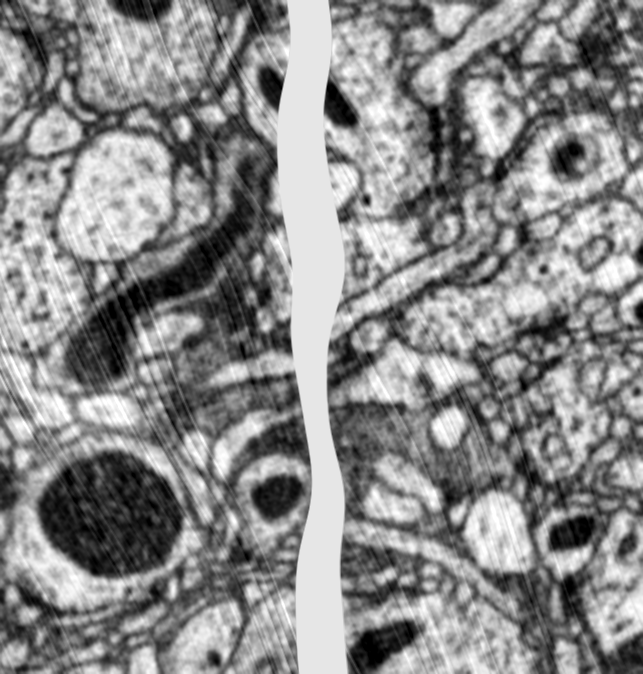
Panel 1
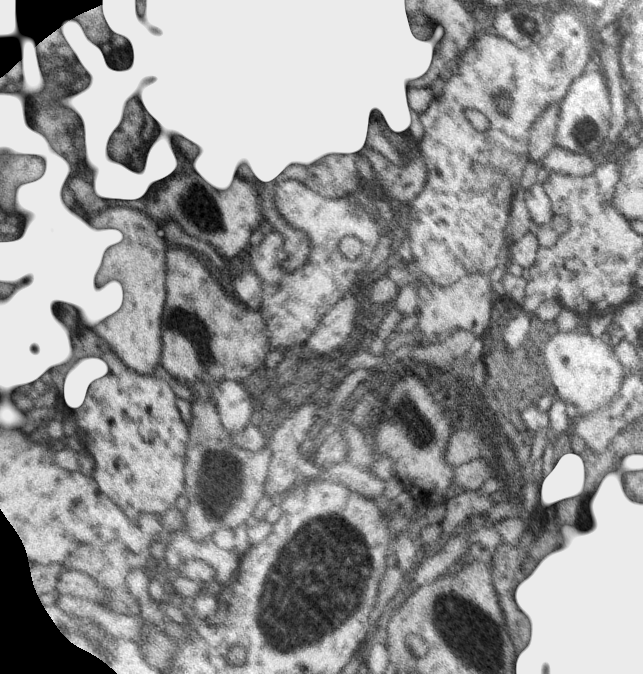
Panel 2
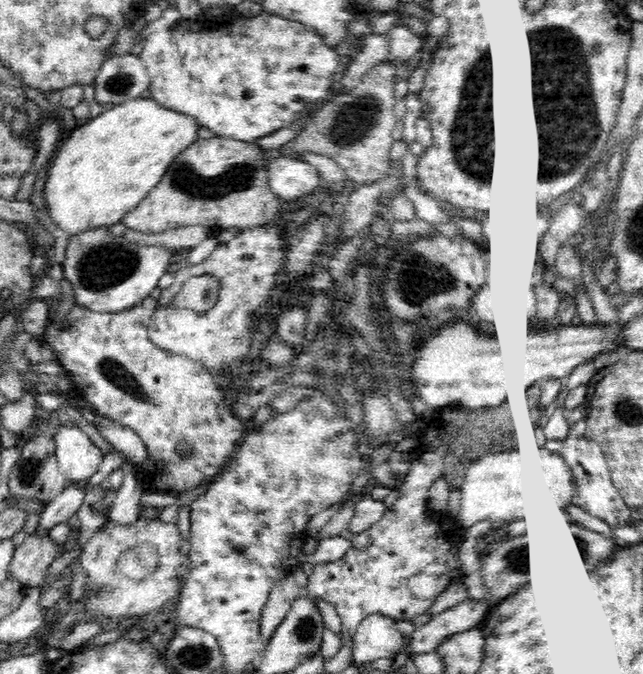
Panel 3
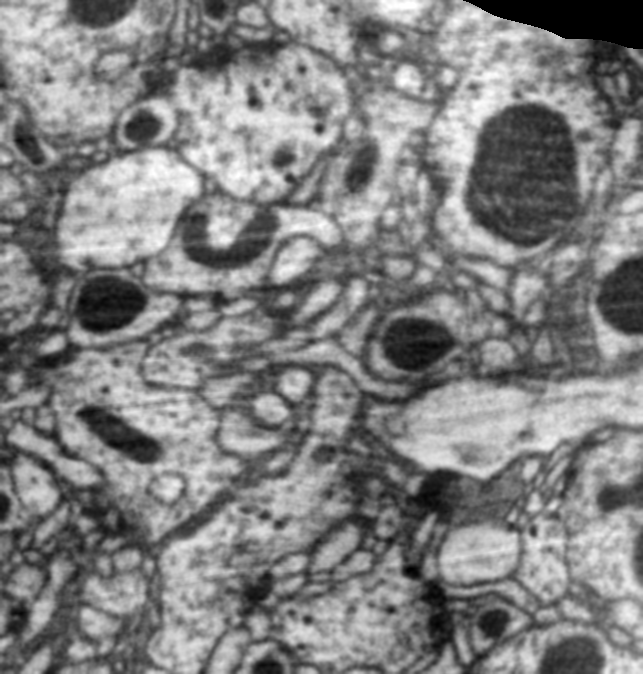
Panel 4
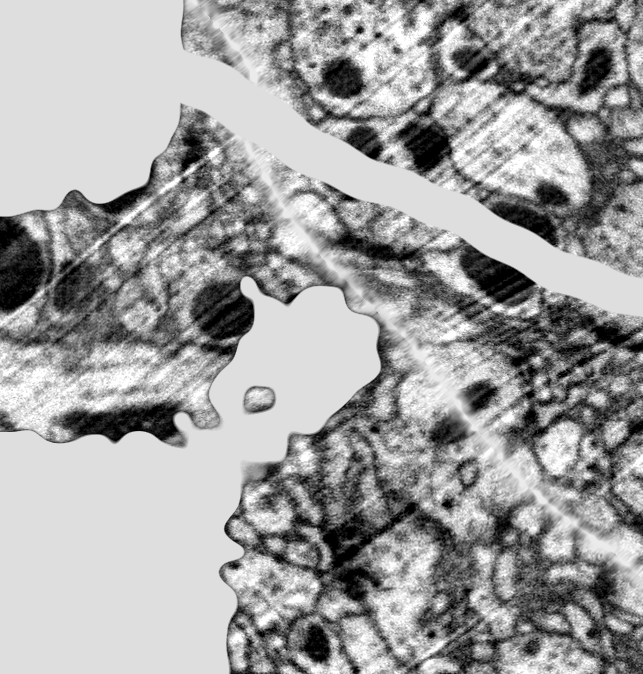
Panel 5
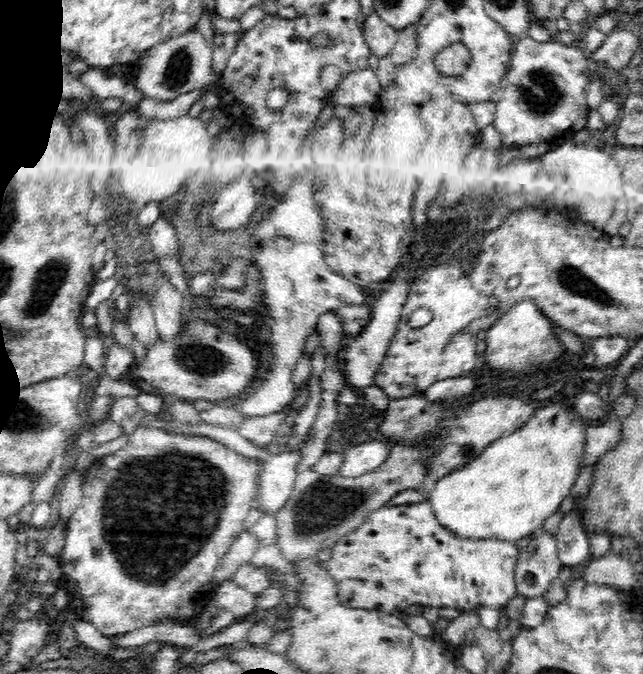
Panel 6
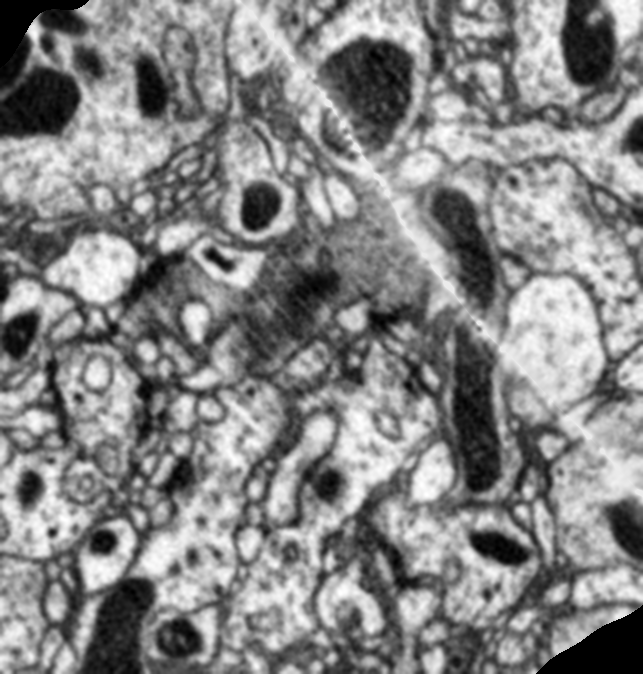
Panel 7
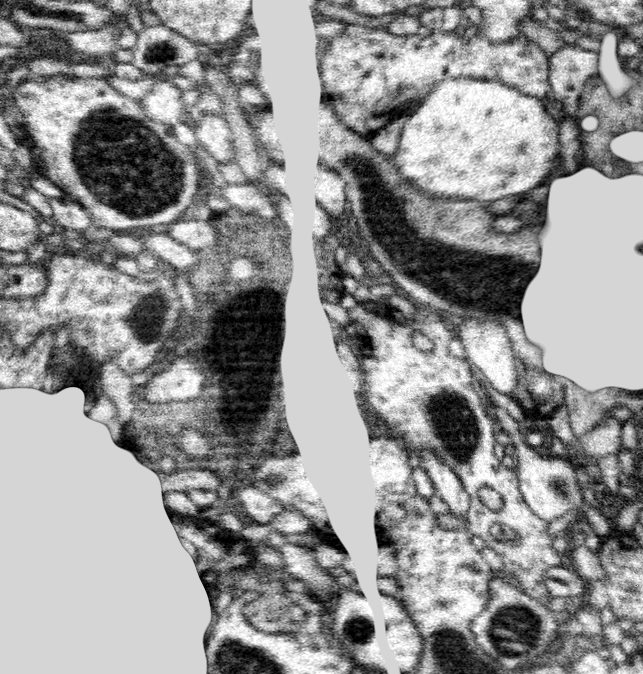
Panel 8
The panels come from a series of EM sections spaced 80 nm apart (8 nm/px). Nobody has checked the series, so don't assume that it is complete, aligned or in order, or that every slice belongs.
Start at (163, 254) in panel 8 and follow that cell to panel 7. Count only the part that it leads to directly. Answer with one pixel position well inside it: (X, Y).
(312, 190)

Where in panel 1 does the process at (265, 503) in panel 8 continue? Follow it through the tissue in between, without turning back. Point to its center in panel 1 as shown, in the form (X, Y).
(510, 365)

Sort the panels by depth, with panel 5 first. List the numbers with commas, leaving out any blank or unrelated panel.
5, 4, 3, 2, 6, 1, 7, 8

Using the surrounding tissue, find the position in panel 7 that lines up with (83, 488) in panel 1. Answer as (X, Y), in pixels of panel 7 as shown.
(393, 96)

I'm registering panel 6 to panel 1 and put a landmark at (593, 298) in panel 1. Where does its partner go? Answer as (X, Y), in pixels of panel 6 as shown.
(410, 53)

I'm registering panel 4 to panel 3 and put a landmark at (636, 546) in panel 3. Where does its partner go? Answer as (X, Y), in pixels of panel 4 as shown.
(553, 627)

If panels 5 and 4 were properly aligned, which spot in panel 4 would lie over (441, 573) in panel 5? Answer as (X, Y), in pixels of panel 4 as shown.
(164, 589)

